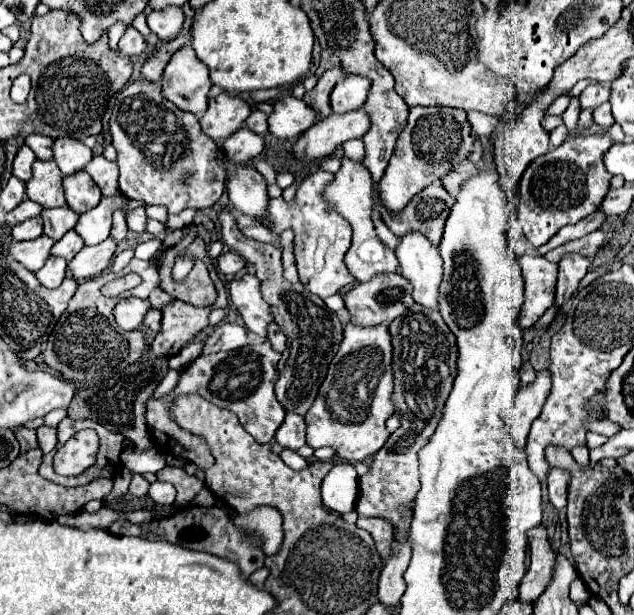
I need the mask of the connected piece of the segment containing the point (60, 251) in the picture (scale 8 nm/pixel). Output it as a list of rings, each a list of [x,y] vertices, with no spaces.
[[[69,230],[61,240],[57,240],[51,248],[53,256],[61,256],[65,260],[71,260],[79,250],[83,248],[83,240],[75,230]]]

